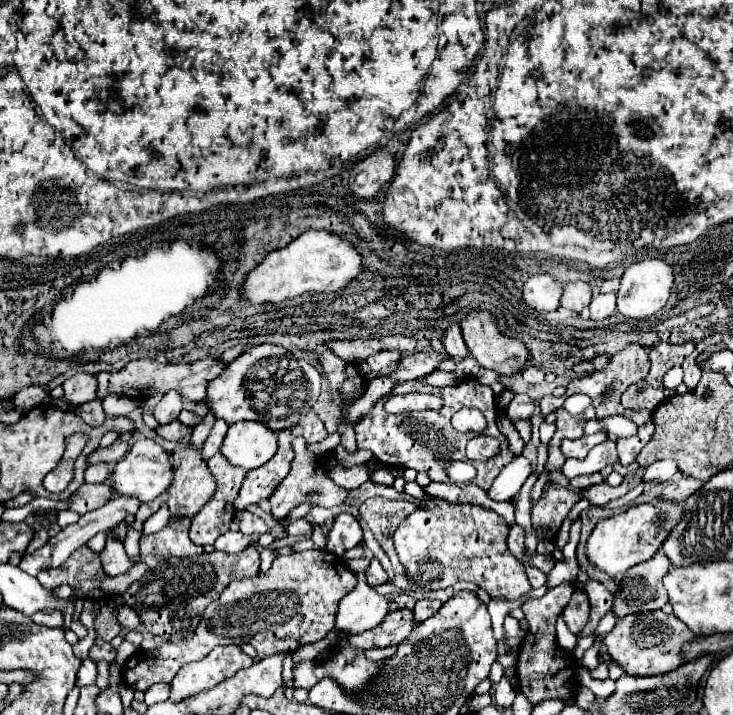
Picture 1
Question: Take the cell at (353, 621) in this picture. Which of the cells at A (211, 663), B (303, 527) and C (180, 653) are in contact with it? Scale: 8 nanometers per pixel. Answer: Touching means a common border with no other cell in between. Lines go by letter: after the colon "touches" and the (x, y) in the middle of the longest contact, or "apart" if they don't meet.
A: apart
B: apart
C: touches (347, 593)

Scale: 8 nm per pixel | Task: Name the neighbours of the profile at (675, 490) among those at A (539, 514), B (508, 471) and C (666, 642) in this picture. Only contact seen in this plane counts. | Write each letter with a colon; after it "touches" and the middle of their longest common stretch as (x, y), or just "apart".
A: apart
B: apart
C: apart

